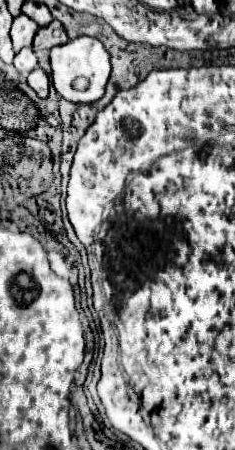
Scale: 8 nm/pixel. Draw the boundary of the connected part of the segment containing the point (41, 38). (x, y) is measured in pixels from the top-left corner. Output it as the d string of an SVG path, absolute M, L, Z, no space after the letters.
M53 20L49 26L45 28L39 28L37 34L35 34L35 40L33 40L33 50L39 52L39 50L51 50L55 46L61 46L65 44L69 38L65 34L65 28L61 22Z

